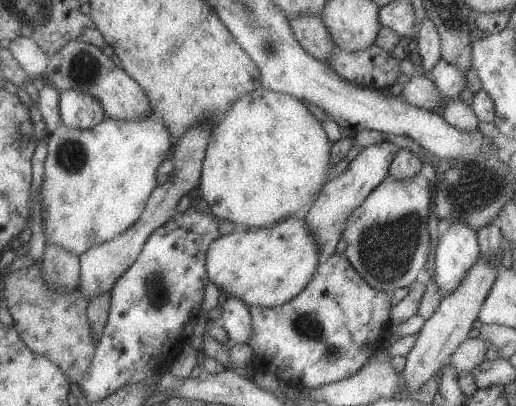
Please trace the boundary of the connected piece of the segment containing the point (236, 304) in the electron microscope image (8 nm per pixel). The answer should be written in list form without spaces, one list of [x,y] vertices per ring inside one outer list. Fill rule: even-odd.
[[[237,297],[222,298],[223,306],[221,325],[234,343],[248,344],[253,333],[252,315],[249,306]]]

